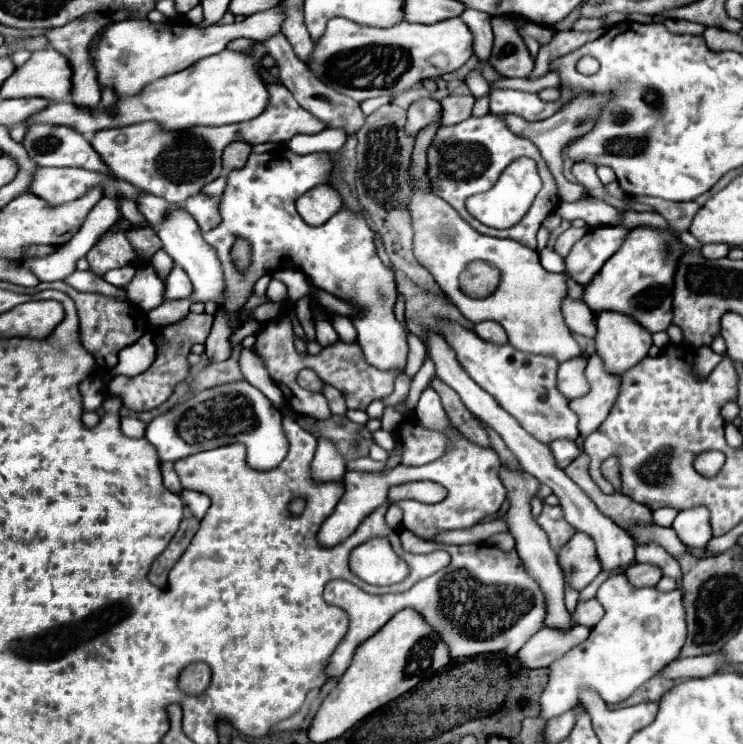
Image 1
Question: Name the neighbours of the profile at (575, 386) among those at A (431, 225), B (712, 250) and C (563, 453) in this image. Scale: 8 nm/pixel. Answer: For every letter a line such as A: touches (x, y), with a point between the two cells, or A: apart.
A: touches (571, 359)
B: apart
C: apart

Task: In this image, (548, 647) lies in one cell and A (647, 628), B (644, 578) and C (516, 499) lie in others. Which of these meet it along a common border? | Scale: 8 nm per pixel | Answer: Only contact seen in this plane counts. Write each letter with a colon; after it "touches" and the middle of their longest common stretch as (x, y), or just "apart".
A: touches (572, 648)
B: apart
C: touches (558, 628)

